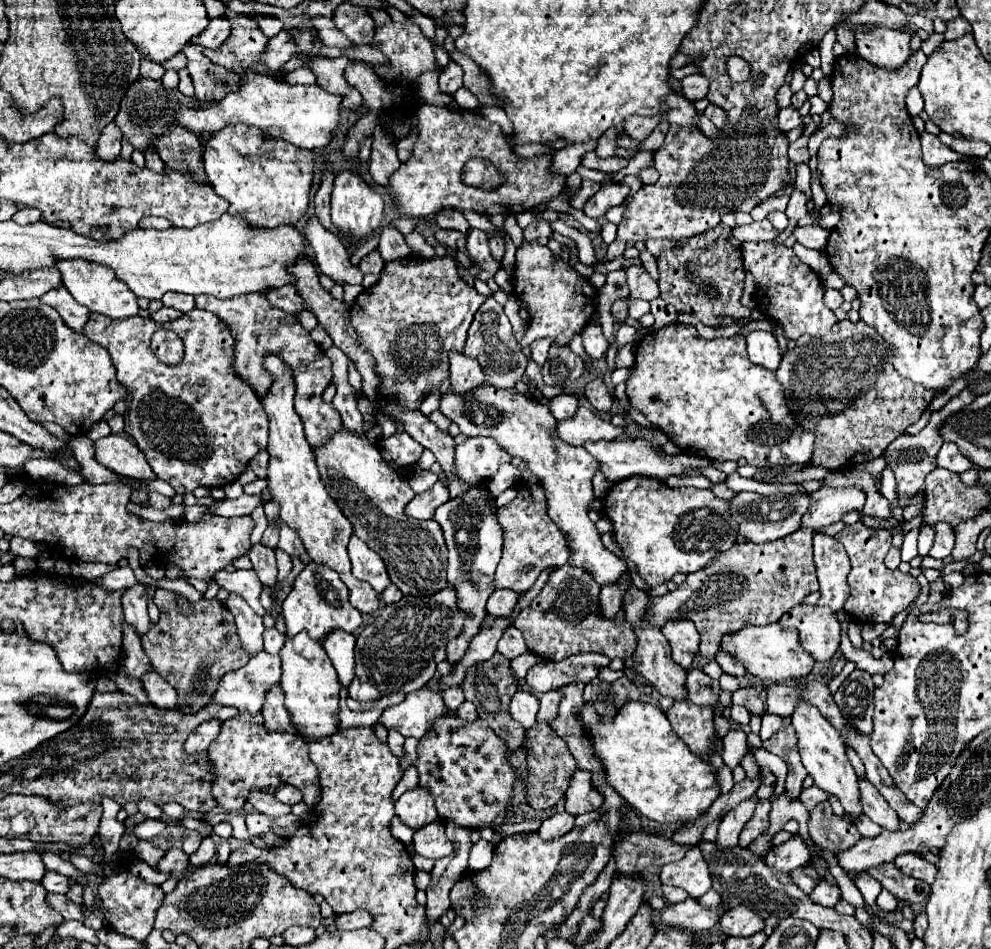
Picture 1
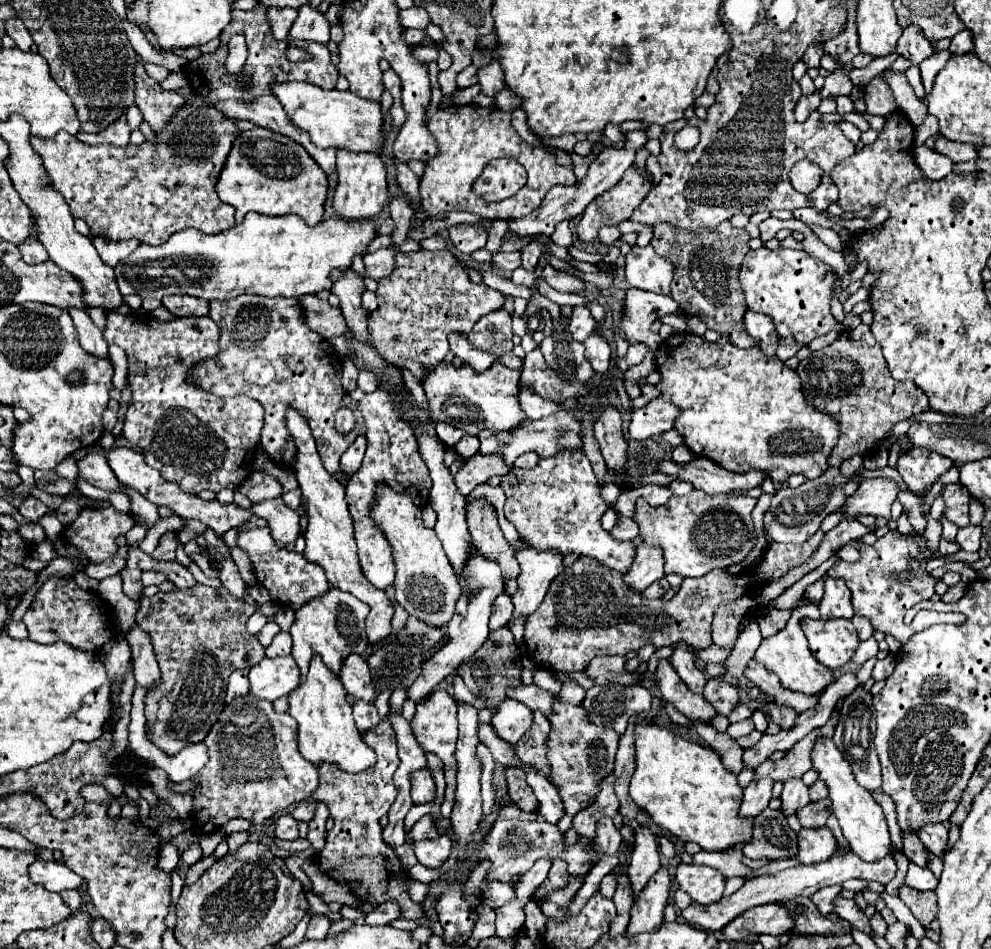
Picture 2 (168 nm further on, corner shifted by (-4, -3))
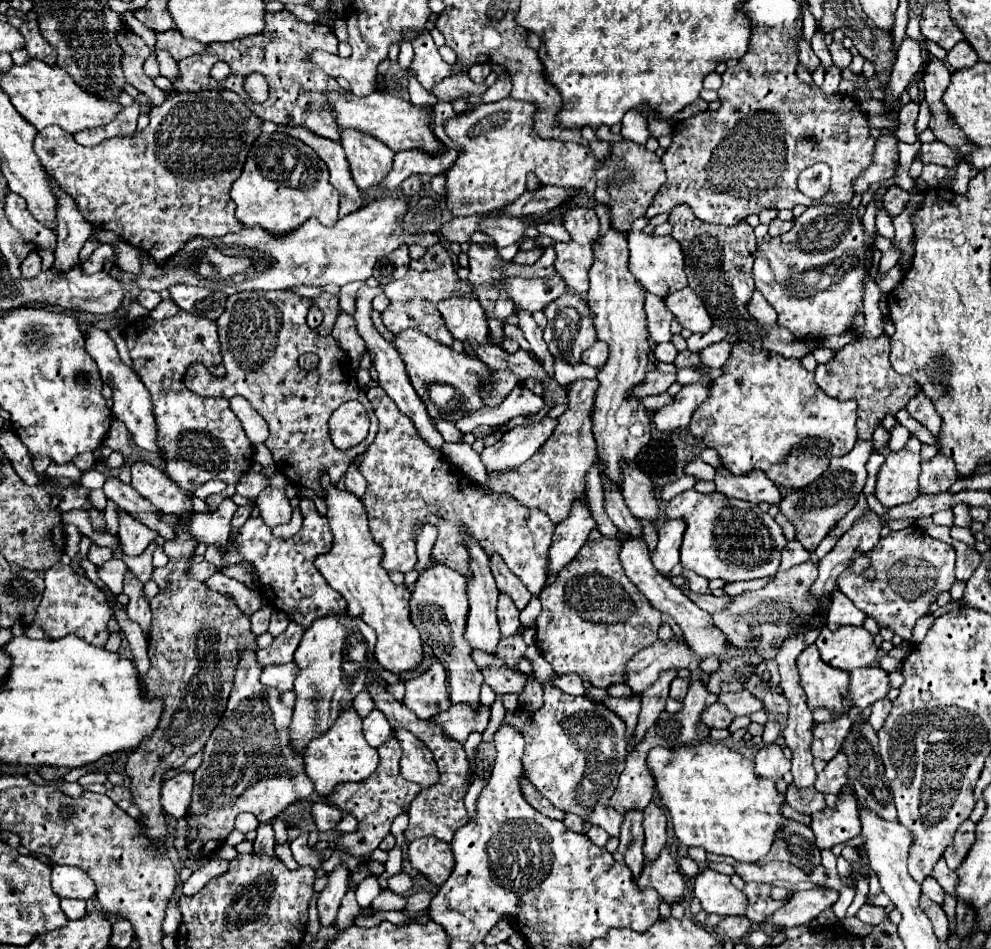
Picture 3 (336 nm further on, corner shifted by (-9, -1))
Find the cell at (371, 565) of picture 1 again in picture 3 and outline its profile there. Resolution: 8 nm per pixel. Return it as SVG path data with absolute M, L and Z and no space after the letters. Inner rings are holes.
M380 386L370 388L366 394L380 420L380 430L376 440L358 458L358 470L368 482L362 504L368 512L372 536L384 548L382 566L388 572L414 570L418 562L416 526L434 524L438 536L430 552L430 564L444 564L468 578L470 556L462 538L462 532L466 532L482 546L488 558L500 556L532 594L544 588L550 572L548 548L556 528L548 514L538 508L526 508L508 494L484 494L442 452L428 448L412 420L388 400Z

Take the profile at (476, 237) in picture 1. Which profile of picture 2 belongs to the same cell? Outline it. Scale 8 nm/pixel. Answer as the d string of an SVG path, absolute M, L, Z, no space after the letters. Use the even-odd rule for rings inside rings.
M495 252L491 258L491 264L505 272L513 272L515 268L521 266L521 258L519 258L519 252Z

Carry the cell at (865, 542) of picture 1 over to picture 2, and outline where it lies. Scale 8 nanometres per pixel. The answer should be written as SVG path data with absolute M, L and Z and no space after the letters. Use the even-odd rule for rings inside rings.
M889 532L889 534L885 534L883 538L879 538L879 540L877 540L875 544L871 544L871 546L865 544L863 540L847 542L849 546L855 546L855 548L859 550L861 558L859 558L857 562L837 560L837 562L829 568L829 576L845 578L845 580L847 580L847 586L849 586L851 596L853 596L853 608L855 608L855 614L857 614L857 616L865 616L865 618L869 618L875 630L881 630L883 634L891 634L891 636L895 636L895 640L899 640L899 642L907 642L907 640L911 638L911 634L913 634L911 628L905 626L905 622L903 622L905 612L907 612L911 606L915 606L917 602L929 600L929 598L935 594L935 590L933 590L933 586L935 586L935 578L931 578L931 576L925 572L928 559L932 560L943 557L937 550L935 556L929 558L925 550L925 539L923 536L915 536L915 538L917 538L917 540L911 540L911 538L901 536L899 532ZM921 554L922 558L920 557ZM909 556L913 558L911 564L907 562Z

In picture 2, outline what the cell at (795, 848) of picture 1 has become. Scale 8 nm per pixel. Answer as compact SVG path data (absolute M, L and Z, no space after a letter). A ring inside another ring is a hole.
M825 826L821 830L801 828L799 832L799 852L795 854L795 860L799 864L817 864L833 856L837 846L835 836Z

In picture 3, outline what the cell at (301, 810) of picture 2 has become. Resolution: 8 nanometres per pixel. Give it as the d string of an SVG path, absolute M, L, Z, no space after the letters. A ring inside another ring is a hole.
M320 802L320 804L312 806L312 816L314 816L314 822L316 822L318 830L328 832L328 830L336 830L336 824L344 818L344 812L336 806Z

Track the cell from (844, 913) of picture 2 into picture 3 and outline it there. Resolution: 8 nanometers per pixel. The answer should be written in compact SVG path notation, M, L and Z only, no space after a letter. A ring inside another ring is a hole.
M864 904L864 906L858 910L856 918L862 920L862 922L866 922L866 924L878 926L878 924L882 924L884 920L888 920L888 914L886 914L886 908L878 908L878 906Z

